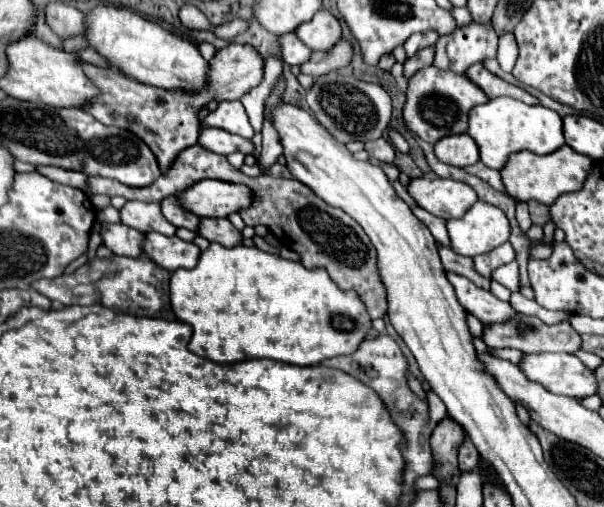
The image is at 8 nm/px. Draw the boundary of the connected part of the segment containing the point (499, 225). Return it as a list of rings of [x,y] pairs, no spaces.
[[[475,202],[465,216],[447,220],[447,232],[451,250],[473,258],[507,242],[509,222],[497,206]]]

